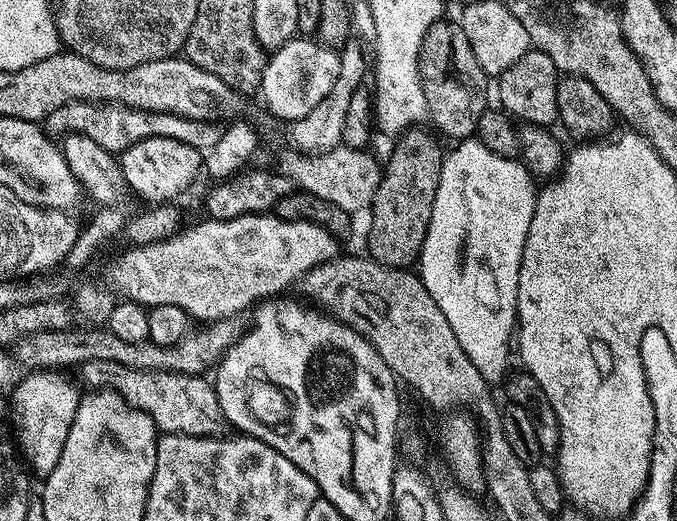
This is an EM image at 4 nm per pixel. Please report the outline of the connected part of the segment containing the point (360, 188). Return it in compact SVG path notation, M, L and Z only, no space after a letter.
M341 146L333 152L319 154L301 154L295 150L288 151L284 161L278 164L279 171L288 176L299 191L309 192L326 202L334 202L342 211L357 214L371 209L372 199L380 184L381 165L376 165L374 157L364 148Z

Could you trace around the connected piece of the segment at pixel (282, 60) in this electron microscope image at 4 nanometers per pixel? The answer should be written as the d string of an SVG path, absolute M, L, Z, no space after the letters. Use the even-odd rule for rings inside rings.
M293 38L267 57L258 96L264 99L268 112L283 122L304 118L330 94L334 82L338 82L340 52L325 48L312 38ZM304 39L304 40L300 40Z

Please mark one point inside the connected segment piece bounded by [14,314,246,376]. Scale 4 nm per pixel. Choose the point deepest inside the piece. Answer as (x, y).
(201, 349)

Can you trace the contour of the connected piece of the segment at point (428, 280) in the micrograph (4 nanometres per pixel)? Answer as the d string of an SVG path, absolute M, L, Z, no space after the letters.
M475 138L461 140L455 145L453 152L449 151L444 157L442 174L438 178L438 194L434 198L434 210L430 218L428 233L424 239L424 245L420 251L418 261L418 275L426 290L430 290L430 298L438 302L442 314L446 314L446 322L450 322L450 327L454 329L454 334L458 337L458 343L462 350L466 350L466 358L474 362L478 374L486 378L490 386L496 386L496 383L503 381L509 375L508 369L508 339L513 339L514 329L517 327L516 322L516 303L518 302L518 270L522 266L522 250L526 246L526 234L530 234L530 218L534 218L534 206L536 205L537 185L534 183L534 177L528 171L528 165L519 159L511 160L502 158L502 154L494 154L494 150L486 150L482 142Z

